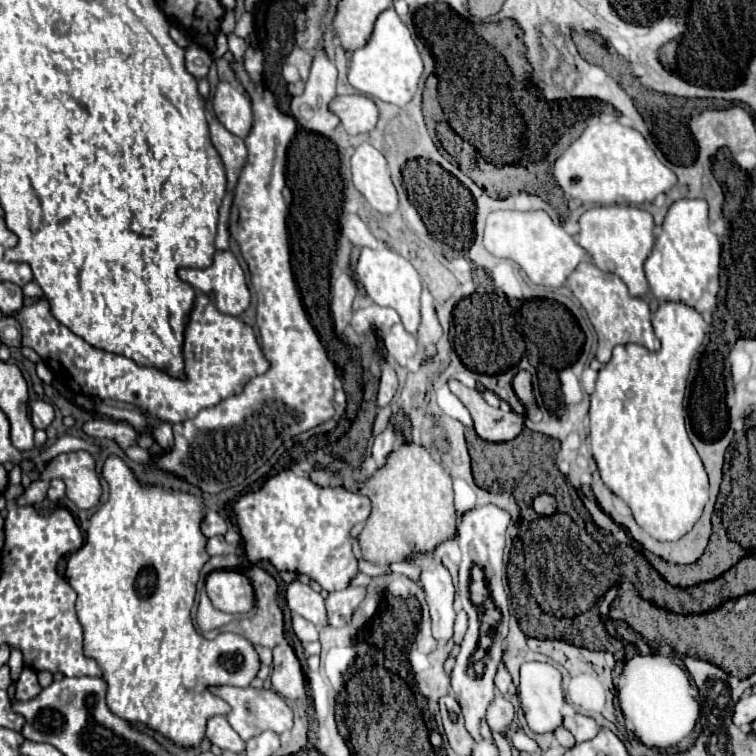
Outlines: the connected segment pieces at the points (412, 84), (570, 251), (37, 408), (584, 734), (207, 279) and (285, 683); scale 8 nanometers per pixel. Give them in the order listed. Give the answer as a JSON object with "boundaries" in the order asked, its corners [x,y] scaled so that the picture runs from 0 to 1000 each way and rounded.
{"boundaries":[[[[513,12],[500,22],[487,60],[479,65],[471,65],[463,81],[466,83],[460,94],[460,107],[468,118],[526,142],[534,142],[545,131],[545,126],[550,123],[561,102],[558,73],[540,36],[532,30],[532,25],[524,20],[521,12]]],[[[720,279],[648,282],[640,308],[640,324],[651,337],[685,348],[706,377],[720,377],[730,382],[743,380],[754,361],[770,345],[780,345],[775,329],[770,329],[765,319],[757,311],[751,311],[741,298],[735,298]]],[[[42,530],[40,544],[42,544],[42,565],[45,567],[63,567],[63,562],[71,554],[69,536],[61,530]]],[[[765,943],[746,948],[746,962],[762,975],[765,983],[778,980],[778,978],[783,978],[783,975],[791,972],[788,954],[780,951],[780,948],[775,948],[775,946],[765,946]]],[[[288,332],[283,348],[272,356],[238,356],[235,364],[259,385],[272,388],[296,417],[315,419],[331,403],[323,358],[307,332]]],[[[378,848],[362,856],[362,882],[357,898],[365,917],[370,917],[373,922],[386,927],[405,922],[399,882],[394,877],[389,858]]]]}

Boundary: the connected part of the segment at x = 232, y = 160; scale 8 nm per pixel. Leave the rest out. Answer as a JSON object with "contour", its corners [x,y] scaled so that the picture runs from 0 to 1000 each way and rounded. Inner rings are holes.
{"contour":[[[286,155],[278,160],[278,184],[294,208],[302,231],[302,253],[307,253],[325,216],[325,205],[328,205],[325,192],[317,181],[310,181],[304,173],[299,173],[299,168],[291,165]]]}

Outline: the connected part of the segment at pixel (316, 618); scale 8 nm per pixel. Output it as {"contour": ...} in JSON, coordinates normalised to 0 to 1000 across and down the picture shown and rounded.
{"contour":[[[386,769],[378,779],[378,795],[386,811],[402,816],[405,821],[415,824],[415,827],[431,827],[434,816],[431,816],[431,800],[429,800],[429,790],[423,784],[418,784],[413,776],[397,771],[397,769]]]}

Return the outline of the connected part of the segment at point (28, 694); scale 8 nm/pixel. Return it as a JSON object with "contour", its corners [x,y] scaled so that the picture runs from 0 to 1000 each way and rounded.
{"contour":[[[32,885],[26,898],[24,898],[24,906],[21,906],[21,925],[37,927],[37,925],[48,922],[53,914],[56,914],[56,909],[50,906],[48,890],[42,885]]]}

